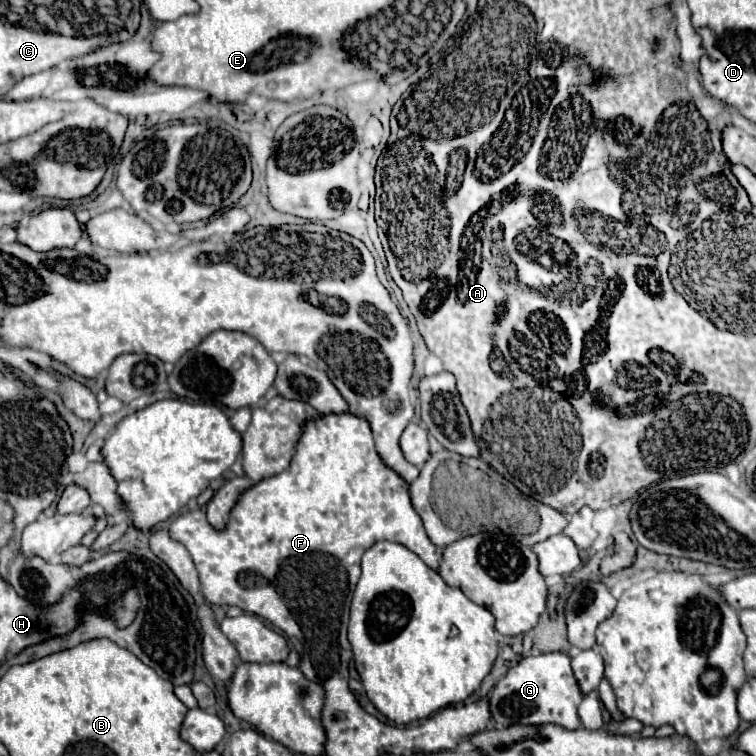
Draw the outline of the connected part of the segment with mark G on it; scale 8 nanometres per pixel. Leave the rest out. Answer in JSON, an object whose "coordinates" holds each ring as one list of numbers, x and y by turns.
{"coordinates":[[544,653,536,657,524,657,490,691,490,713,498,727,506,725,546,725,554,723,564,729,580,729,578,703,584,693,572,673,570,657,564,653]]}

